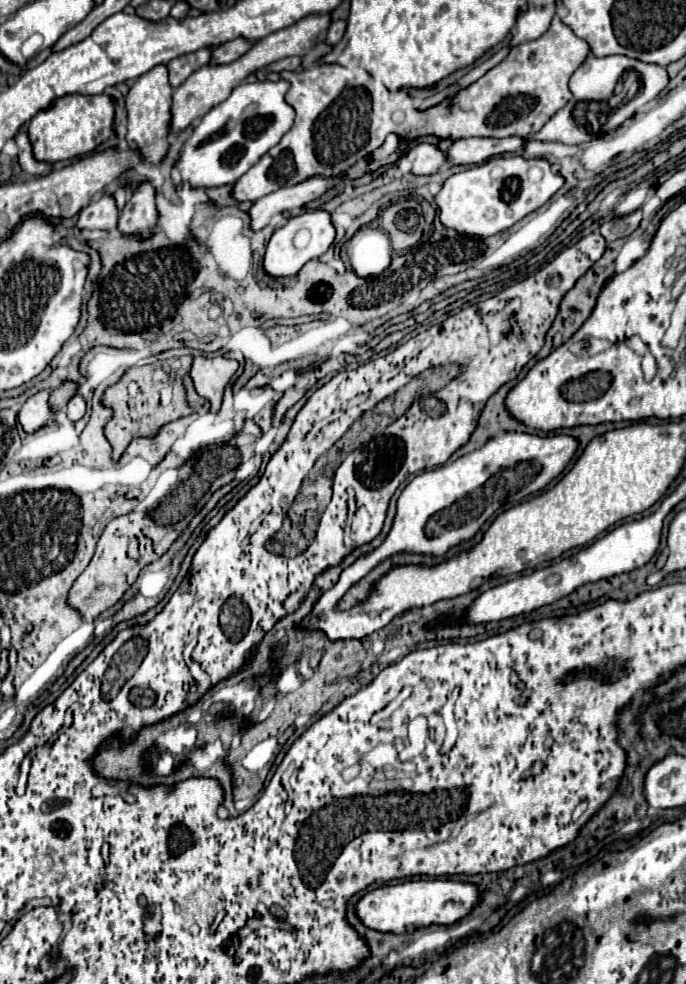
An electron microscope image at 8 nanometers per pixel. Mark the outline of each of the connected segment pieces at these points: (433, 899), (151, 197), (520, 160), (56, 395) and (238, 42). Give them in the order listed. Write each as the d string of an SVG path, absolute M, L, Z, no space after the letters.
M433 879L433 881L405 881L397 885L387 885L375 891L369 891L357 903L357 915L361 921L375 931L389 933L409 933L413 927L427 925L451 925L473 911L481 901L479 885L449 881L449 879Z
M143 183L123 207L123 213L119 217L119 231L123 235L137 235L141 239L147 239L153 235L155 225L155 189L149 183Z
M521 155L493 157L481 165L451 175L443 183L441 191L435 195L439 221L457 233L491 237L513 227L531 211L537 211L563 187L563 183L565 179L551 171L547 159L525 159Z
M67 381L67 383L63 383L59 389L51 391L51 397L49 397L51 411L53 411L53 413L57 413L59 409L63 409L75 393L77 393L77 385L75 385L75 383L69 383L69 381Z
M237 37L233 41L227 41L219 49L213 51L213 61L211 63L233 63L243 53L247 53L251 49L251 45L253 45L253 41L247 41L243 37Z

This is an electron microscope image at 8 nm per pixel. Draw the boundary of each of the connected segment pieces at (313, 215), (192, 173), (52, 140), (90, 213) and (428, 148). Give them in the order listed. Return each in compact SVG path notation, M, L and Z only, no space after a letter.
M323 209L303 213L299 217L291 217L281 229L277 229L267 245L265 253L265 273L271 277L291 277L295 275L307 261L319 259L335 241L335 227L331 223L331 215Z
M285 79L237 85L223 103L215 105L199 121L191 137L185 141L177 161L181 179L191 187L221 187L235 183L243 173L247 173L293 125L295 111L285 101L287 89L289 81Z
M67 95L55 101L47 111L39 111L29 123L29 139L39 161L55 163L91 153L113 133L113 103L107 95Z
M103 195L97 203L85 207L79 213L77 229L101 229L101 231L111 231L117 227L117 207L113 197Z
M417 143L413 145L405 157L413 163L415 175L433 175L439 171L441 165L447 163L447 155L437 147L429 143Z

